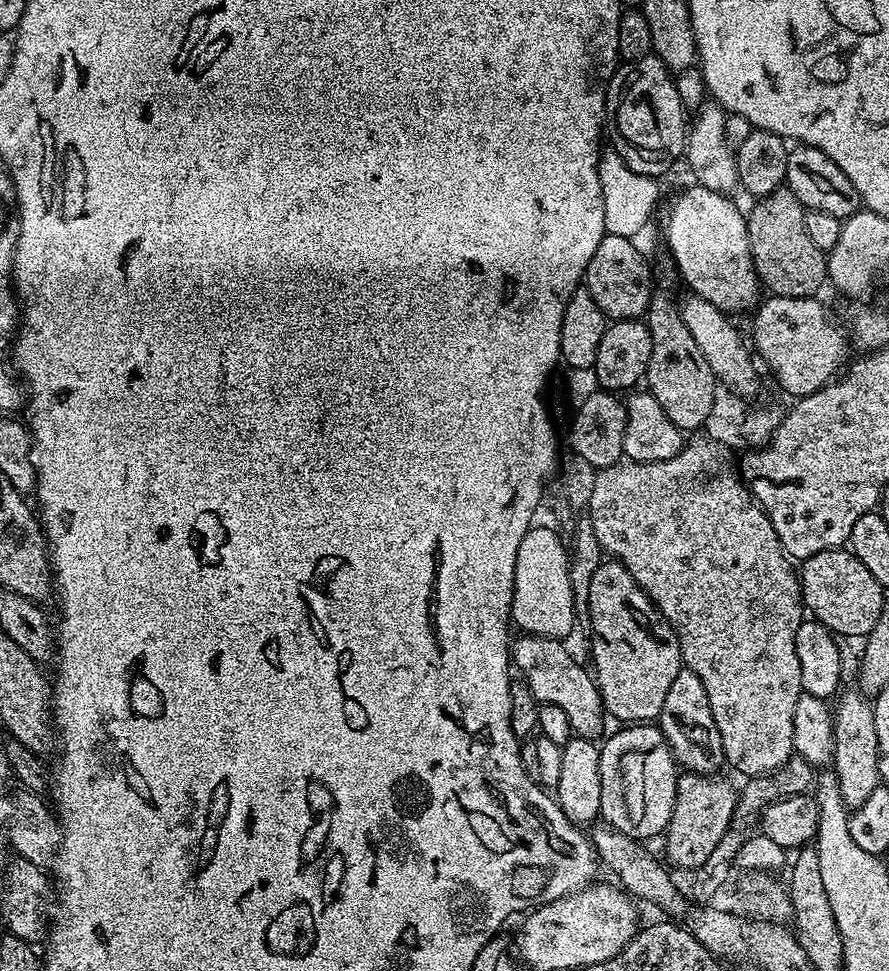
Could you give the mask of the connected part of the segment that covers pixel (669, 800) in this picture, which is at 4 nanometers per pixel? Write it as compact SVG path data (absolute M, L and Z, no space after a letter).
M632 722L599 745L602 806L599 819L631 840L659 837L672 817L678 765L662 730L652 722Z

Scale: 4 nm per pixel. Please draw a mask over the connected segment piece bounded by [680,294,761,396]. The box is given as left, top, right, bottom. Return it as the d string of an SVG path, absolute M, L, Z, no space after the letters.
M688 294L688 297L682 300L680 313L682 320L686 322L686 328L690 330L690 334L694 334L694 342L698 342L698 350L702 350L702 358L710 362L710 370L715 374L717 381L723 387L725 384L736 396L754 395L760 388L761 369L750 351L749 341L745 337L744 341L739 330L728 321L731 320L729 313L714 306L714 302L706 302L706 298L695 294Z

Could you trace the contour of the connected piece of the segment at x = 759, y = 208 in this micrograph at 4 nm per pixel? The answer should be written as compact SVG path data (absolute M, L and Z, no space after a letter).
M781 186L770 194L759 197L755 201L752 213L747 213L748 237L750 238L750 254L756 267L756 274L761 285L773 296L786 298L815 297L816 291L823 284L829 283L828 257L810 239L806 231L806 211L798 202L795 194Z

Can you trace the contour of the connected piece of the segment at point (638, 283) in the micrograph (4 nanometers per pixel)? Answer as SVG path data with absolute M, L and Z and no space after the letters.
M604 235L584 271L583 287L598 302L609 321L639 320L645 315L654 295L654 272L648 269L648 260L635 248L627 236Z

